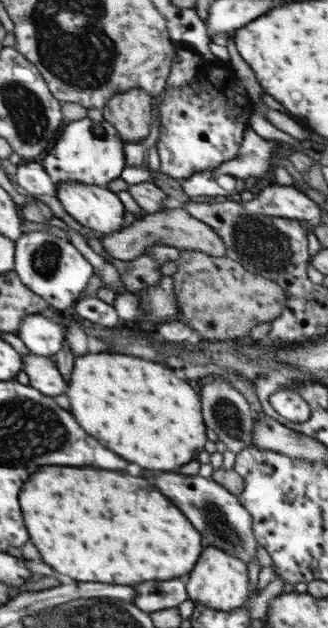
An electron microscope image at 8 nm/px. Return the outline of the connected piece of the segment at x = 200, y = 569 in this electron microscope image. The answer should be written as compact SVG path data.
M209 546L203 550L202 562L198 562L194 574L190 574L188 582L189 598L201 602L214 610L232 610L242 606L248 598L248 574L241 559L218 547Z

